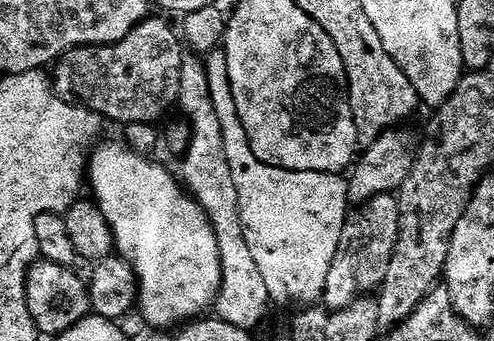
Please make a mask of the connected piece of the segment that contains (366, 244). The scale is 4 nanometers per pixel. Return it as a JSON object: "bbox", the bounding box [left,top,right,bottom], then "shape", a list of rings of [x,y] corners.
{"bbox":[322,193,400,310],"shape":[[[379,193],[359,207],[353,208],[342,227],[342,239],[338,243],[338,251],[334,255],[334,263],[330,263],[330,275],[326,275],[326,287],[322,298],[325,310],[344,309],[350,303],[361,300],[365,295],[372,295],[379,290],[386,279],[386,267],[390,267],[390,259],[394,255],[394,247],[400,241],[400,203],[393,194]]]}

